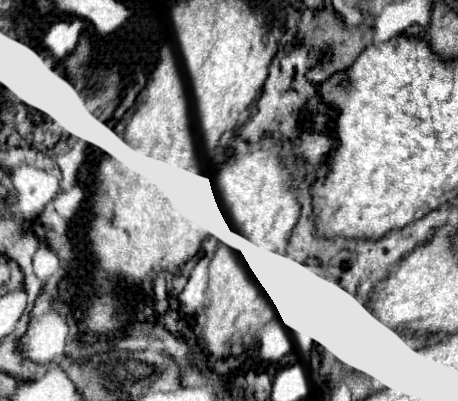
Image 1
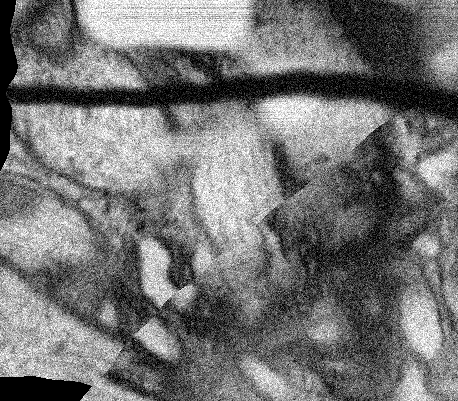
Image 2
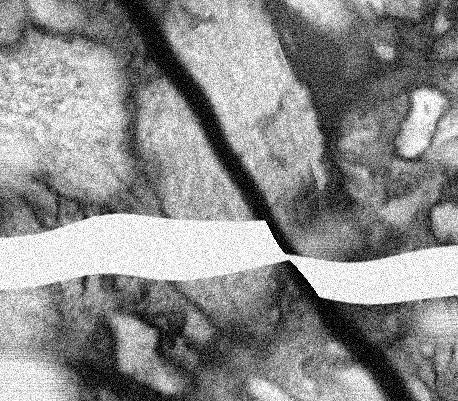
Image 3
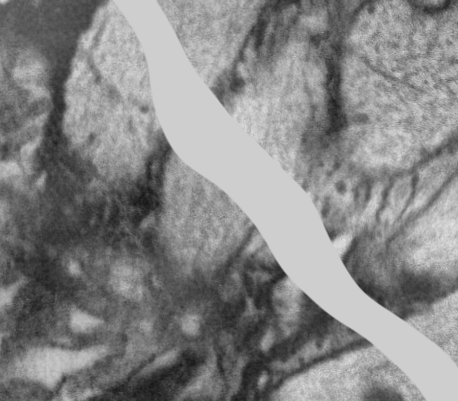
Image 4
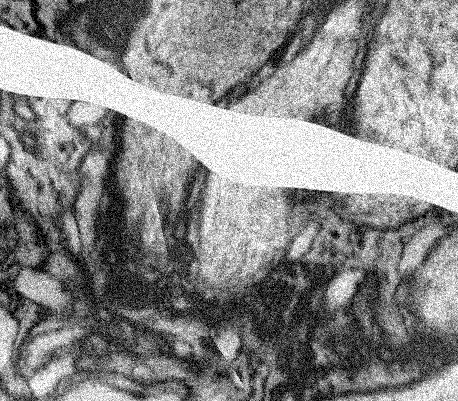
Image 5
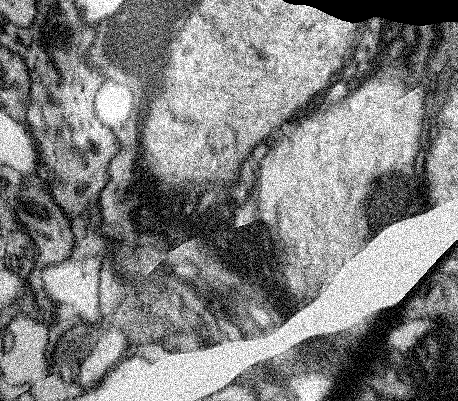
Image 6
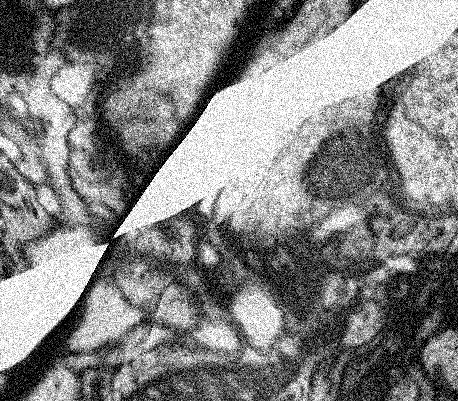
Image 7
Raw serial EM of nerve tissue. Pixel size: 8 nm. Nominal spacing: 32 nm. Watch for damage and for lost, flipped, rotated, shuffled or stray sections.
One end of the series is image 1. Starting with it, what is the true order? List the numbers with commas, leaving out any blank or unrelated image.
1, 2, 3, 4, 5, 6, 7

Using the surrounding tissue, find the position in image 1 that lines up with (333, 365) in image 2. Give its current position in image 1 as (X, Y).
(142, 368)

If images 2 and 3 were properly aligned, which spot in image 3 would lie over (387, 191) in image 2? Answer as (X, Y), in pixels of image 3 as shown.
(358, 243)

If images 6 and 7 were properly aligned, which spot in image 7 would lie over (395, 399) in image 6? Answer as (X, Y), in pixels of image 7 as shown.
(362, 339)

